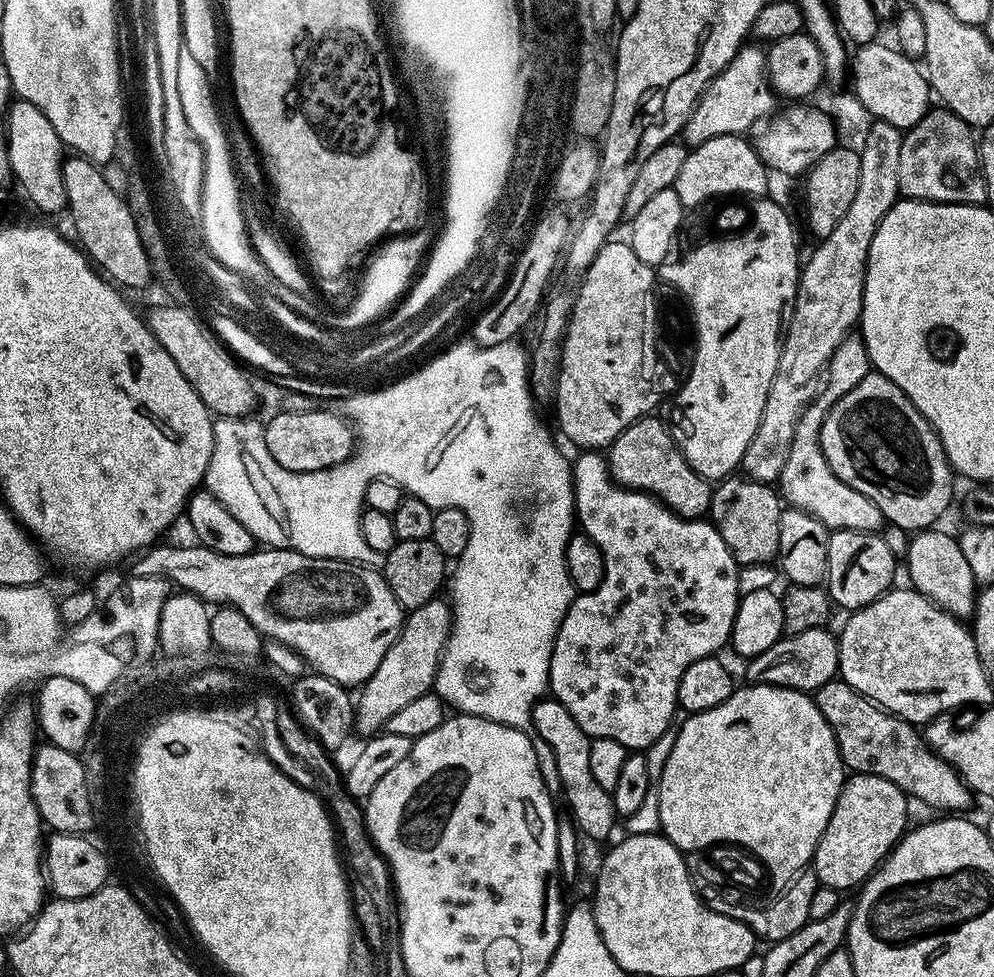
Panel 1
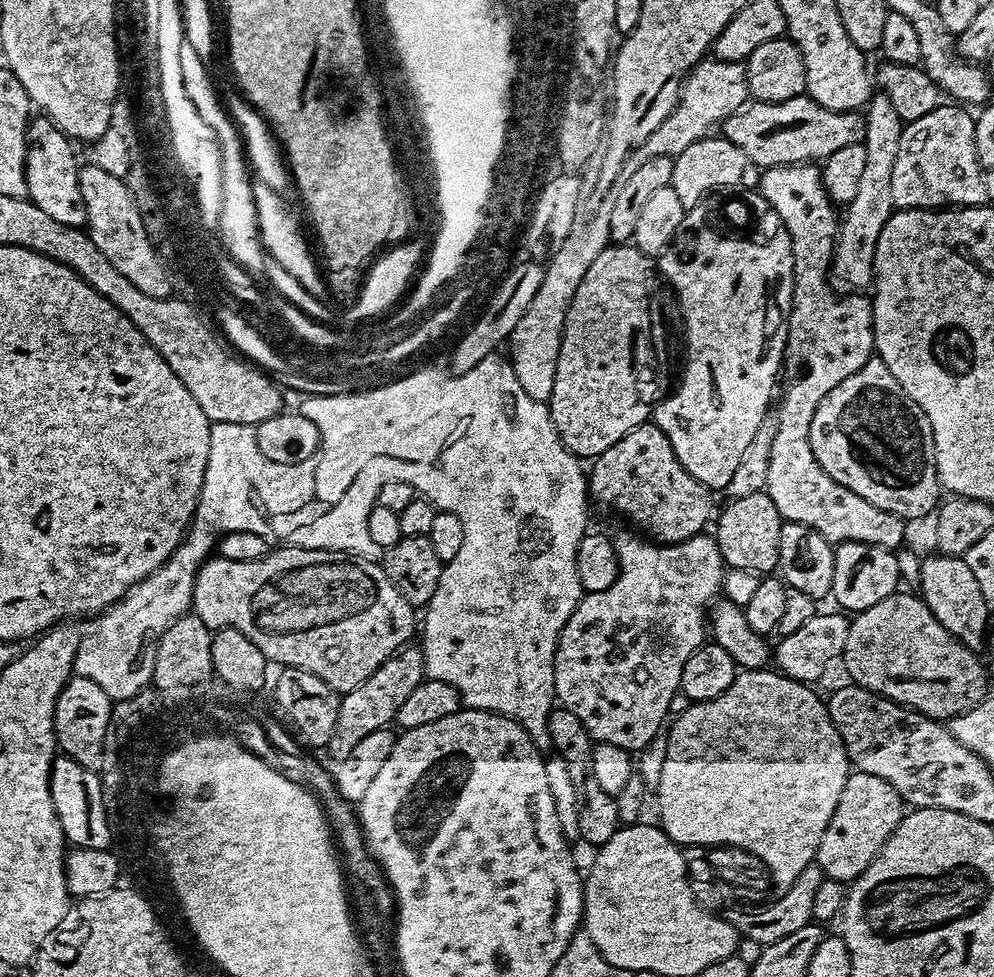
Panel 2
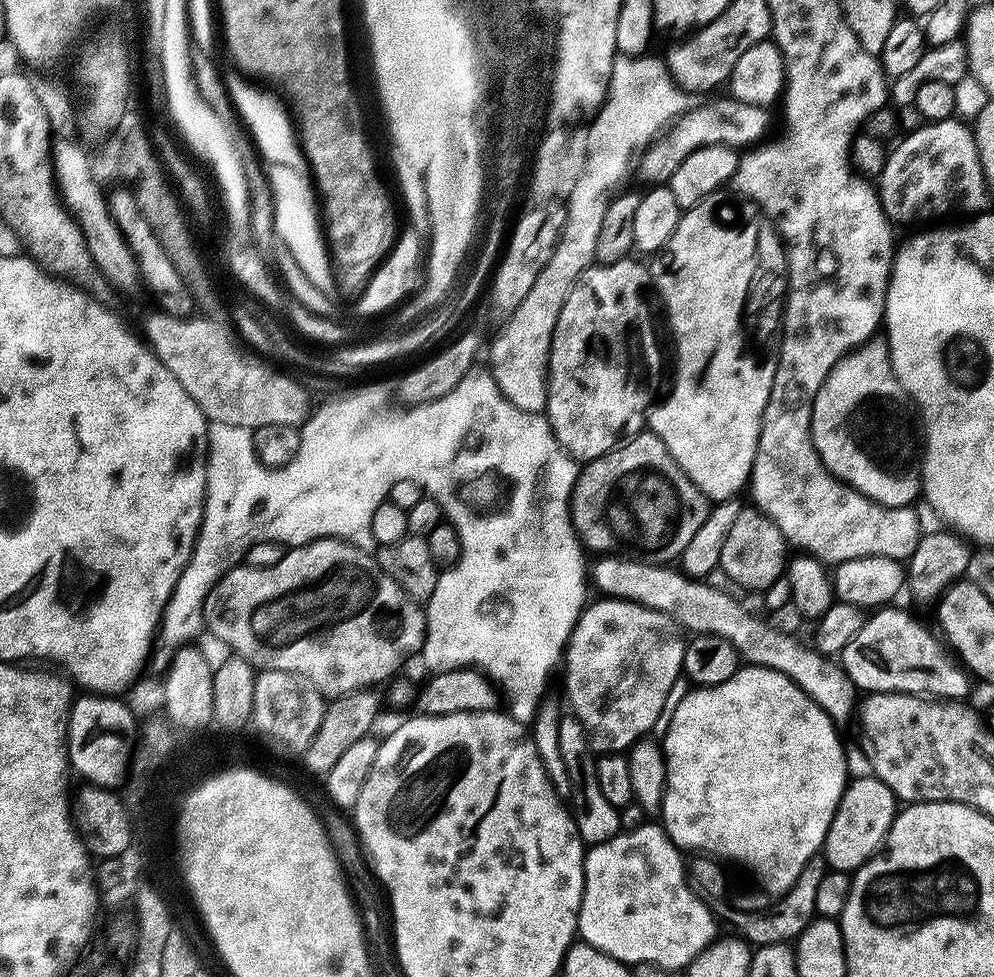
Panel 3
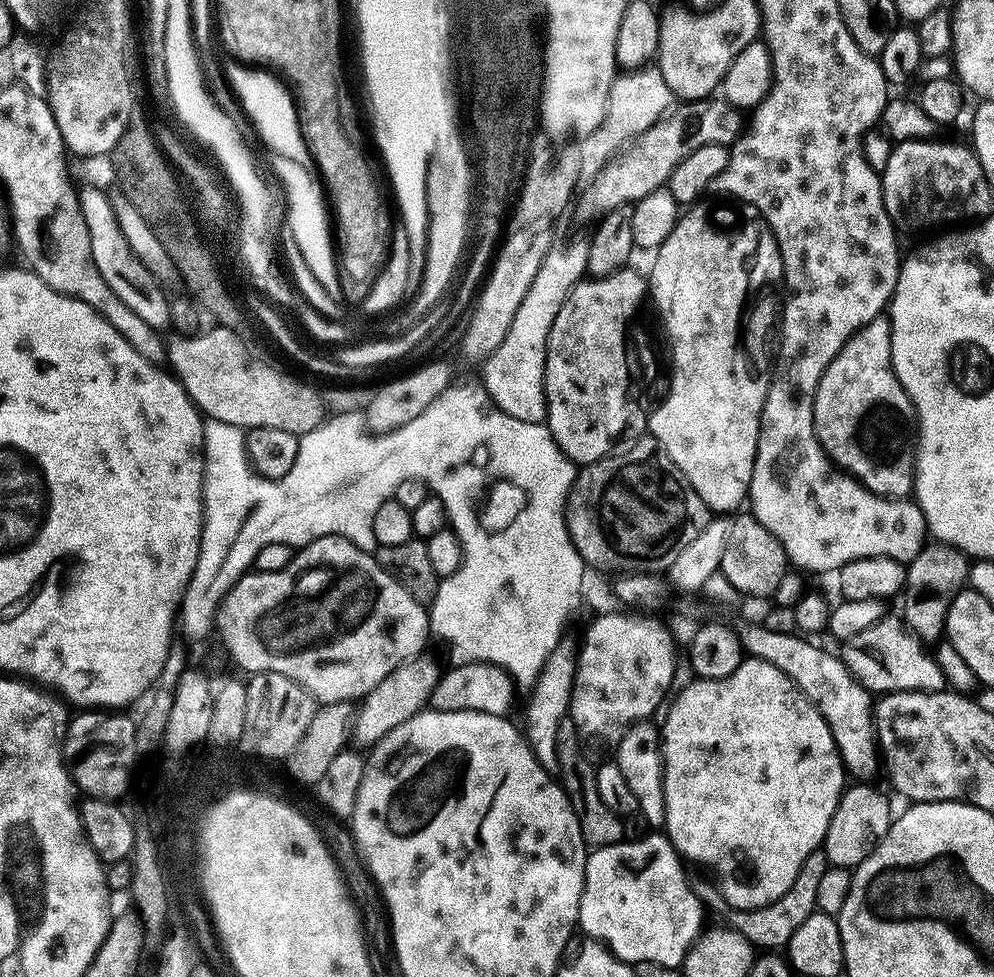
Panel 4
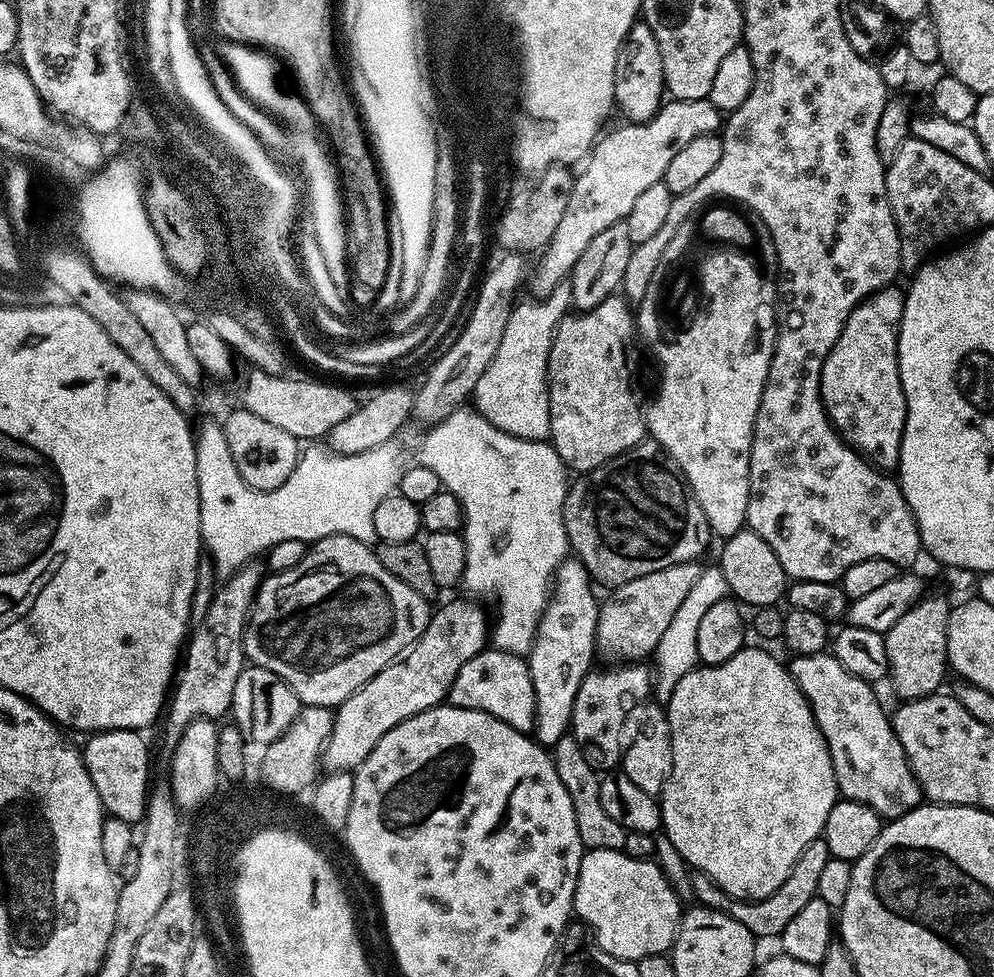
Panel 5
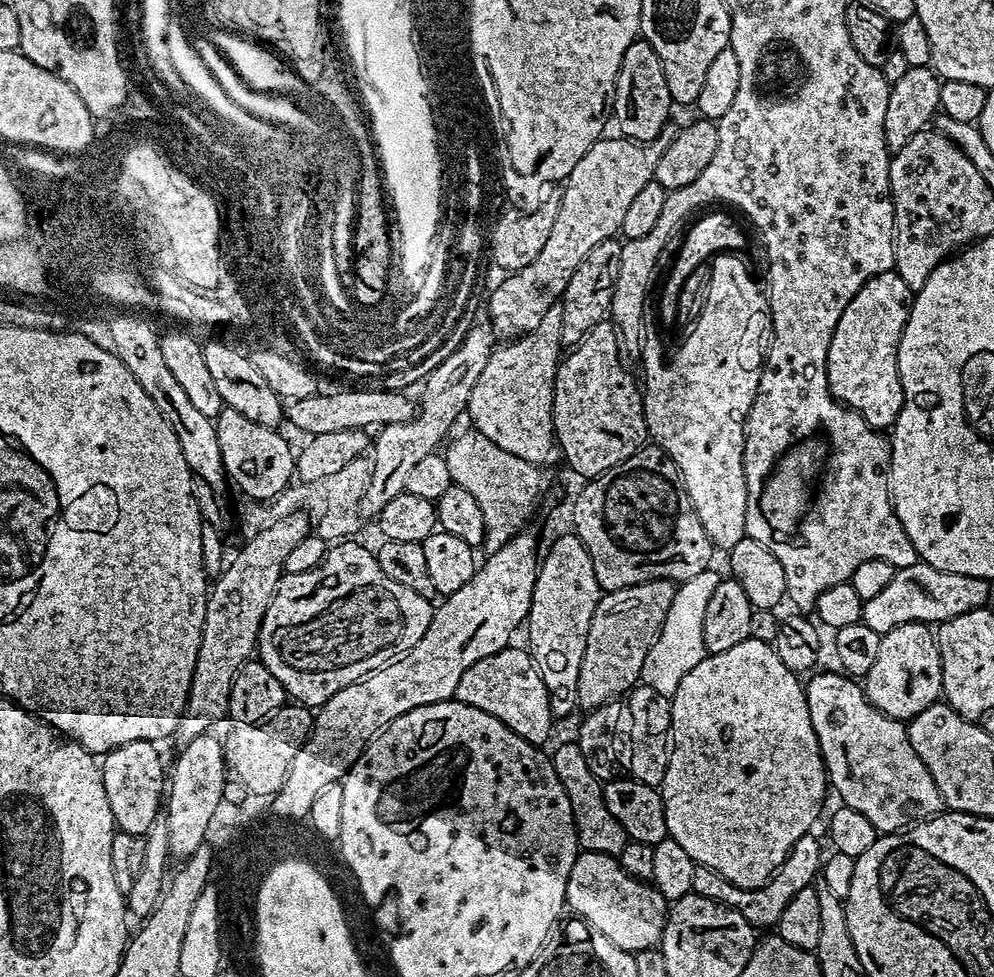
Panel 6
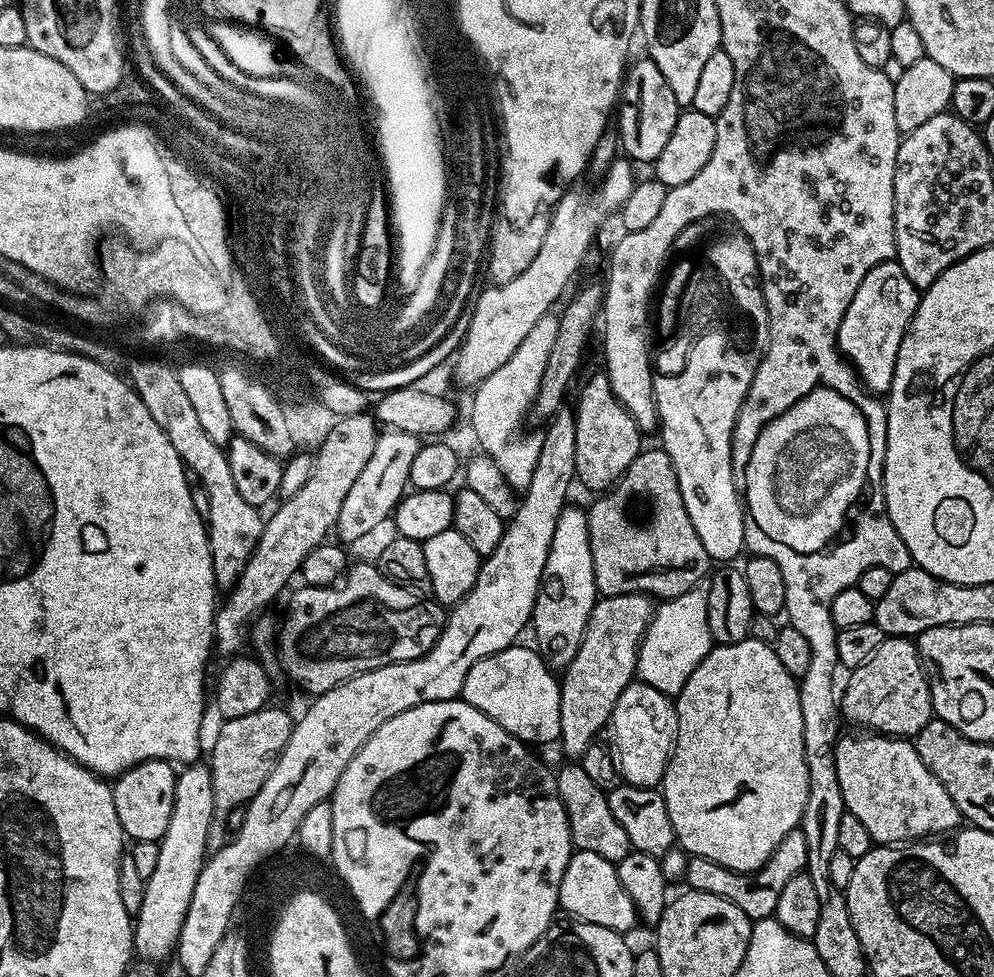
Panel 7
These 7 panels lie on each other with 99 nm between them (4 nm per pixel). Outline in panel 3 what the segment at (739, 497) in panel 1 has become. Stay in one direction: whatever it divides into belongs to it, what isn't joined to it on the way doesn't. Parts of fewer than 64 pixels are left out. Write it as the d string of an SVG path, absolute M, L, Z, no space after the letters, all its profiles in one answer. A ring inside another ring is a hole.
M755 506L741 507L738 518L734 518L734 526L730 526L730 534L726 534L726 542L722 542L719 568L749 593L763 593L764 589L785 575L784 546L785 536L769 516Z

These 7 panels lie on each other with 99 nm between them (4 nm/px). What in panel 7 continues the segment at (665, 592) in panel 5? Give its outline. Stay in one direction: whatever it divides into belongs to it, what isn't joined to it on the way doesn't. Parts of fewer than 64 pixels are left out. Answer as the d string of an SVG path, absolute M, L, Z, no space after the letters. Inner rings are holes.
M642 592L606 596L597 599L592 607L582 646L578 646L574 662L563 669L560 680L562 730L558 744L564 747L568 758L579 758L611 721L618 696L636 676L640 644L653 611L653 597Z

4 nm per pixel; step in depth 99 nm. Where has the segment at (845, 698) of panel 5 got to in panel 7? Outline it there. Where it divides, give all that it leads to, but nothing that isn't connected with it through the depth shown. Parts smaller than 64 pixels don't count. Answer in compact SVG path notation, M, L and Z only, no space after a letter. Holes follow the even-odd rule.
M856 730L853 736L841 735L836 741L836 765L845 809L865 824L866 831L877 845L899 846L905 842L919 842L961 827L962 817L958 806L954 806L954 798L946 794L942 782L938 782L926 762L918 758L916 745L911 739L873 734L868 730Z

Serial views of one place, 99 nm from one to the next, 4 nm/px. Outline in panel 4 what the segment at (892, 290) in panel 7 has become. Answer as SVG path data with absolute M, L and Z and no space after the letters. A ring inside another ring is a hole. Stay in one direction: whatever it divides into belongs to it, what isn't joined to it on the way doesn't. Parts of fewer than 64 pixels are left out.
M887 315L876 316L870 322L863 324L857 332L838 350L838 354L826 366L821 380L818 382L816 394L813 398L813 428L816 431L818 442L824 448L825 454L836 465L837 468L851 474L875 493L876 496L885 498L904 498L913 491L914 488L914 409L912 399L906 394L902 382L897 378L896 371L892 369L892 322Z

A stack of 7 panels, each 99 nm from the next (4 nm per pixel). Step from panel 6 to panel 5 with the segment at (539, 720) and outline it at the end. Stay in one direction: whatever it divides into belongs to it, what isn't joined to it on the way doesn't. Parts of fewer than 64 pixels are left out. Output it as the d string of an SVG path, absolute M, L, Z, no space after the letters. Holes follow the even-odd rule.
M495 646L485 647L458 670L446 700L453 708L485 712L525 734L531 733L536 726L534 682L530 678L527 659L512 652L501 652Z

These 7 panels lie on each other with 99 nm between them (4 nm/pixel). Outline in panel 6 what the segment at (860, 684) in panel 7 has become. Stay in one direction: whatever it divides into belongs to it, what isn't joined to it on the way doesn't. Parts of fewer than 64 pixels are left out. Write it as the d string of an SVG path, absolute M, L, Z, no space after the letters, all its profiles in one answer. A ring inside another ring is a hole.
M903 624L883 633L874 666L862 678L862 687L868 703L882 714L901 722L914 719L926 706L941 699L942 658L938 650L936 633L927 624Z

